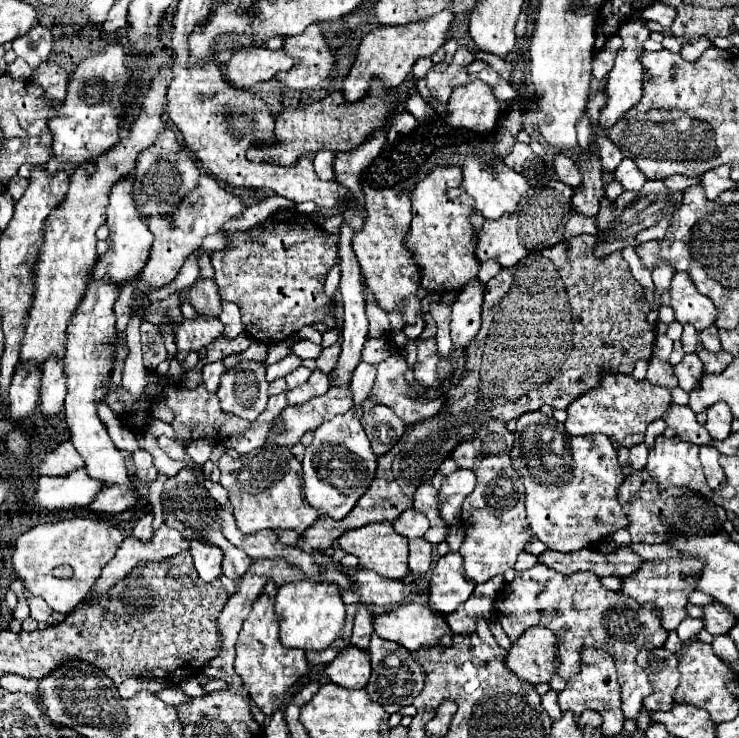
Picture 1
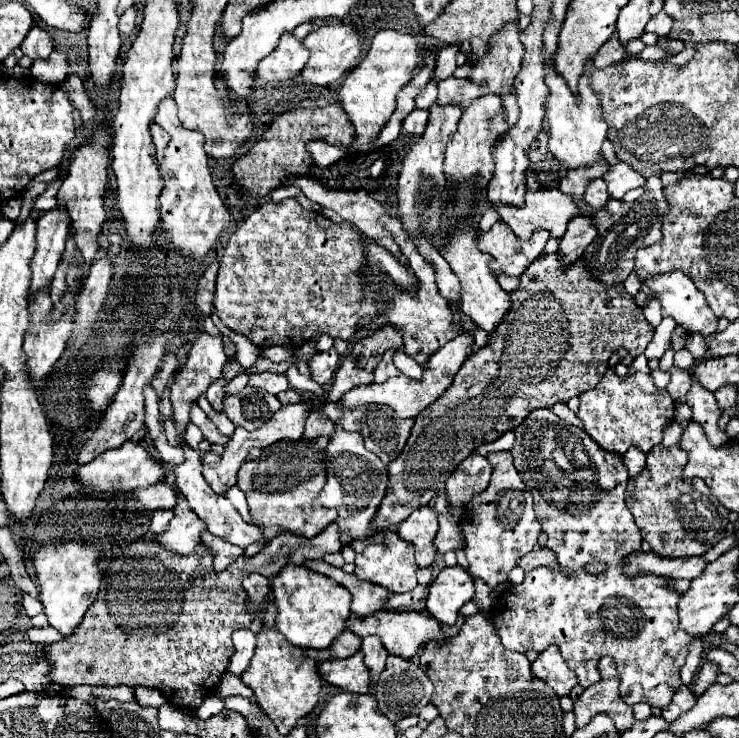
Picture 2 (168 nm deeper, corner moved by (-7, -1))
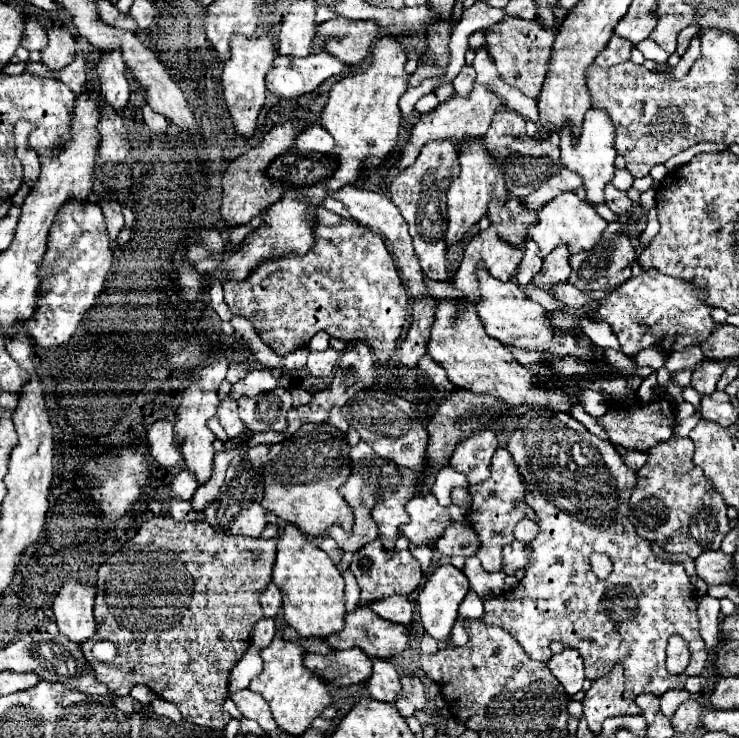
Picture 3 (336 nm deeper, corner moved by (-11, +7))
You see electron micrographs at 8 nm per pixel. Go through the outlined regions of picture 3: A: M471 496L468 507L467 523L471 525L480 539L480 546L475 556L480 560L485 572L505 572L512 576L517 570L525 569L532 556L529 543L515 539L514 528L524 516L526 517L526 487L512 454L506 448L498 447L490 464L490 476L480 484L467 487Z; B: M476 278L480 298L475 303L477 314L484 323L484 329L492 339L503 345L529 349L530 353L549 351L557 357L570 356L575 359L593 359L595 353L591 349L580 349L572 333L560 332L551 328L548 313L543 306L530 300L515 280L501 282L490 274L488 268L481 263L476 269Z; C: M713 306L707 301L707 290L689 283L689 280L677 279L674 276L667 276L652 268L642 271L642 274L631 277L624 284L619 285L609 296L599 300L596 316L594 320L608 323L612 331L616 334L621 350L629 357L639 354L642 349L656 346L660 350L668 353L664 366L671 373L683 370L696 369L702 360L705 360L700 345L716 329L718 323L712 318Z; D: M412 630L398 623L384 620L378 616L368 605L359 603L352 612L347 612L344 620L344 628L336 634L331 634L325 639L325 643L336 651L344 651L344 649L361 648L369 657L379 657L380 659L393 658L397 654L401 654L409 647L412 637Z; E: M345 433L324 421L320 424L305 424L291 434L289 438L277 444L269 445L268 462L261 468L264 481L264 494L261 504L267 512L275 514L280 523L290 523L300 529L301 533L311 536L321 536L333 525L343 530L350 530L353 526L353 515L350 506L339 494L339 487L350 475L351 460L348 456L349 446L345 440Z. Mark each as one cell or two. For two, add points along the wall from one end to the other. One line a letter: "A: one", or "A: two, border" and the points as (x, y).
A: two, border (514, 540), (502, 550), (503, 570)
B: one
C: two, border (699, 345), (685, 346), (669, 354)
D: one
E: one

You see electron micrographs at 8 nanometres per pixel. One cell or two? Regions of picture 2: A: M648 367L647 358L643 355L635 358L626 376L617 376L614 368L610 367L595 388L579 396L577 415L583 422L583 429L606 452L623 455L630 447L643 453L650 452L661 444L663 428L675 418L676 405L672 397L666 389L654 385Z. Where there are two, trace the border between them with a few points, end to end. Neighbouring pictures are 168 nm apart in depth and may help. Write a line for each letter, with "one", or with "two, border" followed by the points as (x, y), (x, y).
A: one

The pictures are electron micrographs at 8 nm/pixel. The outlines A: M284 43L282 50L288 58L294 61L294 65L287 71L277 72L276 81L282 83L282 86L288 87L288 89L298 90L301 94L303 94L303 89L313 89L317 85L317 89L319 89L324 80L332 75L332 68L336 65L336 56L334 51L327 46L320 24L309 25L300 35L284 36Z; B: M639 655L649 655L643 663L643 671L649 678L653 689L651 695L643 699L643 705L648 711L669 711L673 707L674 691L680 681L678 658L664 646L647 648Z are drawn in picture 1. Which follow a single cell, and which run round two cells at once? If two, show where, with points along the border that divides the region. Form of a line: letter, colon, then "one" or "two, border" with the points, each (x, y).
A: one
B: one

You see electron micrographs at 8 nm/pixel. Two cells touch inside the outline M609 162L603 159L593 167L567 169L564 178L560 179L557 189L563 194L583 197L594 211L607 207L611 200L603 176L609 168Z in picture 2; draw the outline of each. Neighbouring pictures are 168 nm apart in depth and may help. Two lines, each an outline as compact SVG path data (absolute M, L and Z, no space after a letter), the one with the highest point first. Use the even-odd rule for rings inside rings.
M603 159L593 167L567 169L564 178L560 179L557 189L563 194L578 196L578 198L584 197L589 182L596 178L603 178L609 168L608 163L606 159Z
M596 178L589 182L583 200L589 204L594 211L607 207L607 203L611 200L607 185L603 178Z

